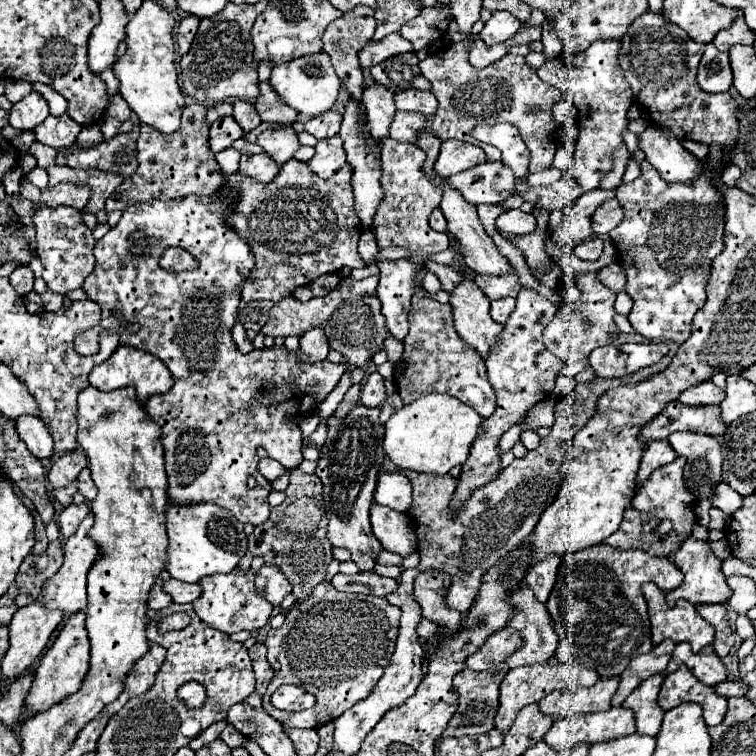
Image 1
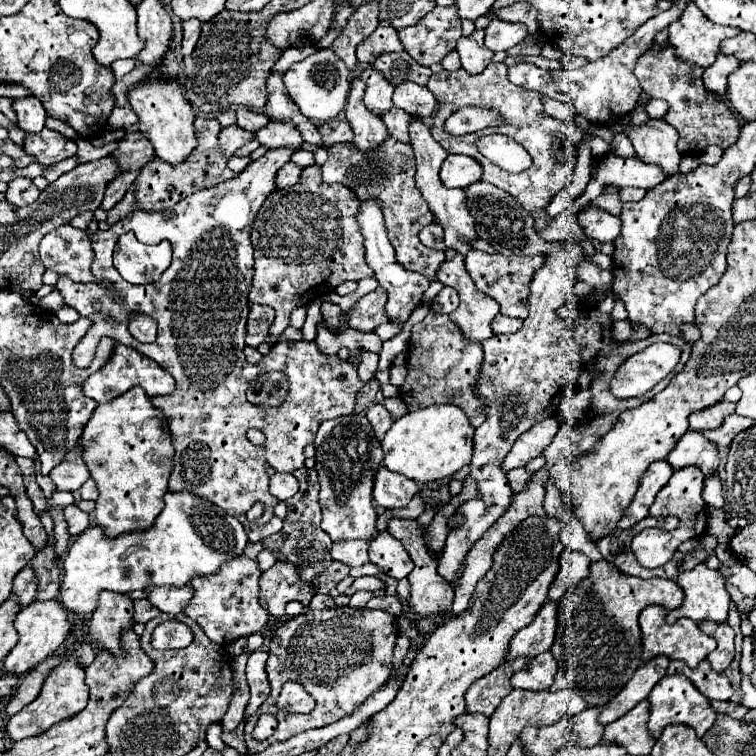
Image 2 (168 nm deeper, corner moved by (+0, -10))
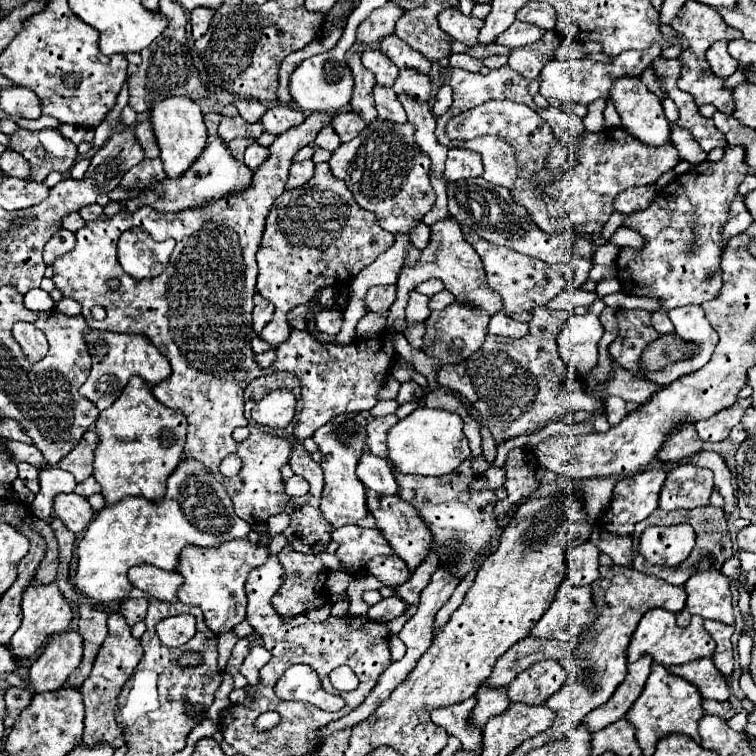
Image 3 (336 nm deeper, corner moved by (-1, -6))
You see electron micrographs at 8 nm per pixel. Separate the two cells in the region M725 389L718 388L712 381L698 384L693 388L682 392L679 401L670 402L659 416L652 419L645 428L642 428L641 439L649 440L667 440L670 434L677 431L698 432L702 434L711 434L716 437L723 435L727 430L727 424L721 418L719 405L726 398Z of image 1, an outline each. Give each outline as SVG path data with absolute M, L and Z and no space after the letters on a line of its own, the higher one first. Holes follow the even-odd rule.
M706 381L682 392L679 402L682 405L695 407L720 405L726 396L725 389L718 388L712 381Z
M679 401L670 402L659 416L652 419L642 428L641 439L667 440L670 434L677 431L723 435L727 424L721 418L719 405L704 407L686 406Z

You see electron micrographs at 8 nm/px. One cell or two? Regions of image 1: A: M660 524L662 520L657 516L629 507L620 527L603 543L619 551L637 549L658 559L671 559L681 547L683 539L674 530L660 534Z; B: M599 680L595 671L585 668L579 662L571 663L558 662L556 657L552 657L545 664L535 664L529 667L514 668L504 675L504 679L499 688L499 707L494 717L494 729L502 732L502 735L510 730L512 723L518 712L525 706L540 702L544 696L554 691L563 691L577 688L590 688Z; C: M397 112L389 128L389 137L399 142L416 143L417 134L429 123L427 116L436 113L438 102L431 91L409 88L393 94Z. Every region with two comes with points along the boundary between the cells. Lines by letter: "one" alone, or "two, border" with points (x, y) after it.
A: one
B: one
C: two, border (397, 110), (420, 111), (426, 117)

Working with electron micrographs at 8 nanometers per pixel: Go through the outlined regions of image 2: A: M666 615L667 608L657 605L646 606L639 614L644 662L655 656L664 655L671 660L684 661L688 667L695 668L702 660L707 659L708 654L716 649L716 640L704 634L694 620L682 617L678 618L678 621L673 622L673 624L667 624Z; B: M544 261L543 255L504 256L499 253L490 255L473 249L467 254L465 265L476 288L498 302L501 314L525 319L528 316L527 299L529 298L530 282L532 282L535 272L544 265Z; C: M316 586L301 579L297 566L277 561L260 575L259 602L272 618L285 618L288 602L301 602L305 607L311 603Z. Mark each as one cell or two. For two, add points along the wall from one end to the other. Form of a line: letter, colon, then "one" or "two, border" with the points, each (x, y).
A: one
B: one
C: one

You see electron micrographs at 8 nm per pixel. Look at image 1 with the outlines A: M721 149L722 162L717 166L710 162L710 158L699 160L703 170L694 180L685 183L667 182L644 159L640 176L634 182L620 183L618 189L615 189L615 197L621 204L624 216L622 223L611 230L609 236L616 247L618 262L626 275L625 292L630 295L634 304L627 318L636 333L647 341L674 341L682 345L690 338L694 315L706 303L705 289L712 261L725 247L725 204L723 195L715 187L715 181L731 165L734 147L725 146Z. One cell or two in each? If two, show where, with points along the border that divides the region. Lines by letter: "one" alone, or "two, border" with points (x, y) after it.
A: one

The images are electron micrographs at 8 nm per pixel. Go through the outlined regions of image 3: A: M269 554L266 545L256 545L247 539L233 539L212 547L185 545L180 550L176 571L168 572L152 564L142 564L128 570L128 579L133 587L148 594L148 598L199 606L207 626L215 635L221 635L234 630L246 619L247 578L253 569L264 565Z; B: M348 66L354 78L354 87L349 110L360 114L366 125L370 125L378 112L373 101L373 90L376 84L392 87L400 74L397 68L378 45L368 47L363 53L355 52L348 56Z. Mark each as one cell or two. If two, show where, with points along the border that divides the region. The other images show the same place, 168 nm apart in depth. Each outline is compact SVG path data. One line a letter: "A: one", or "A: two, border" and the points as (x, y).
A: two, border (175, 571), (182, 577), (182, 583), (176, 594), (178, 600)
B: two, border (362, 53), (361, 61), (374, 75), (376, 83)

